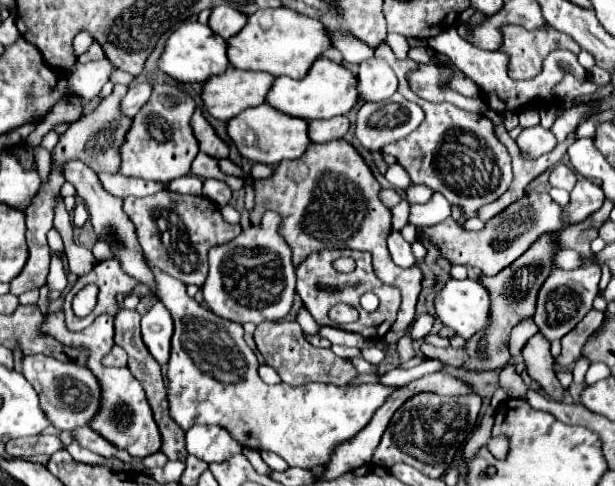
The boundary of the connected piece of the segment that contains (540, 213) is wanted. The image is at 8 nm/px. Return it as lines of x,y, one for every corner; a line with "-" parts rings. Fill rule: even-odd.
531,193
511,203
493,219
489,219
481,231
465,231
451,217
447,217
443,223
437,223
433,227
421,227
417,231
419,241
435,245
441,257
451,265
467,265
483,271
485,275
497,275
501,269
511,265
519,255
523,255
535,243
535,239
565,227
567,223
563,219
563,209
549,197
549,193

